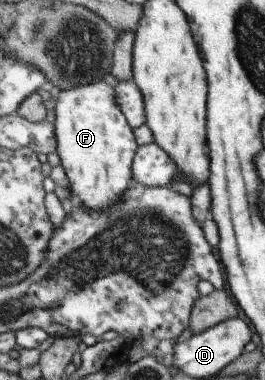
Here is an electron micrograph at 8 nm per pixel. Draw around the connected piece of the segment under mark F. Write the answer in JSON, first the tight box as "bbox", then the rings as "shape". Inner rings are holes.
{"bbox":[55,80,140,211],"shape":[[[100,80],[88,86],[60,91],[55,102],[57,153],[70,182],[68,188],[72,196],[76,196],[80,203],[94,211],[107,209],[133,186],[133,159],[140,148],[133,126],[130,126],[129,119],[122,112],[121,106],[118,106],[114,90],[106,80]]]}

